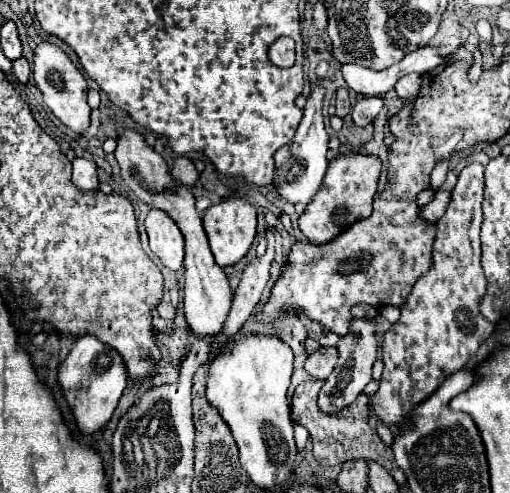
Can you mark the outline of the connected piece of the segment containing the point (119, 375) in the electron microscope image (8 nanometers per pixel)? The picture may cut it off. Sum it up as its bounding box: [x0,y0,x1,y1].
[59,336,127,434]

